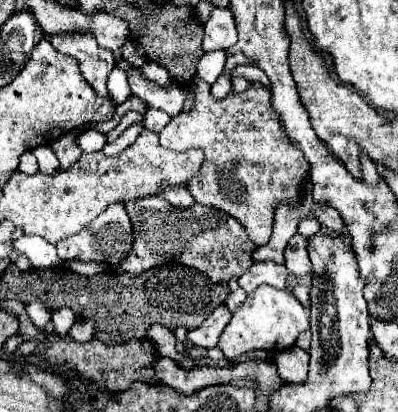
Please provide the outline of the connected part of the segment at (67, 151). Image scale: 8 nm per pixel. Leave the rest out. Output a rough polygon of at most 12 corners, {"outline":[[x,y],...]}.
{"outline":[[76,128],[50,144],[60,160],[68,168],[78,160],[78,138],[84,130]]}

